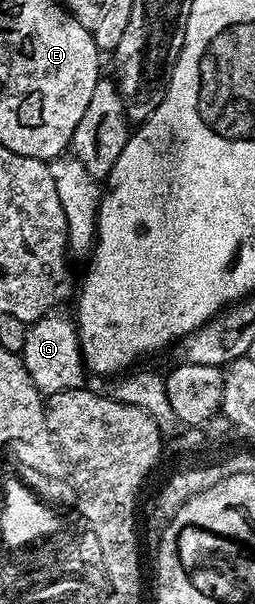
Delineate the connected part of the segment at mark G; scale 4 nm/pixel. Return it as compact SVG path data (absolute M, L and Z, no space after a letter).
M49 314L41 320L33 320L25 330L25 344L18 353L26 366L26 374L30 374L30 382L45 397L58 394L62 390L74 390L85 387L86 369L84 355L80 353L80 336L75 323L64 316Z

